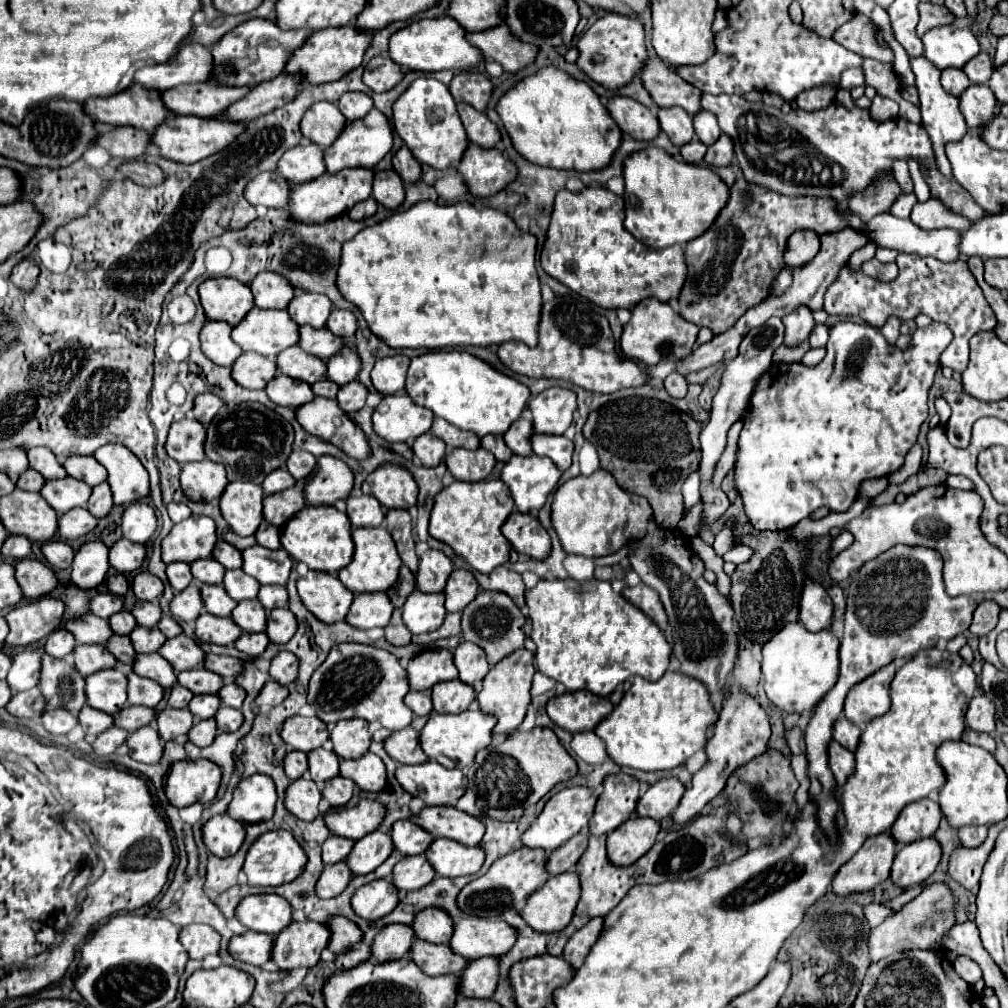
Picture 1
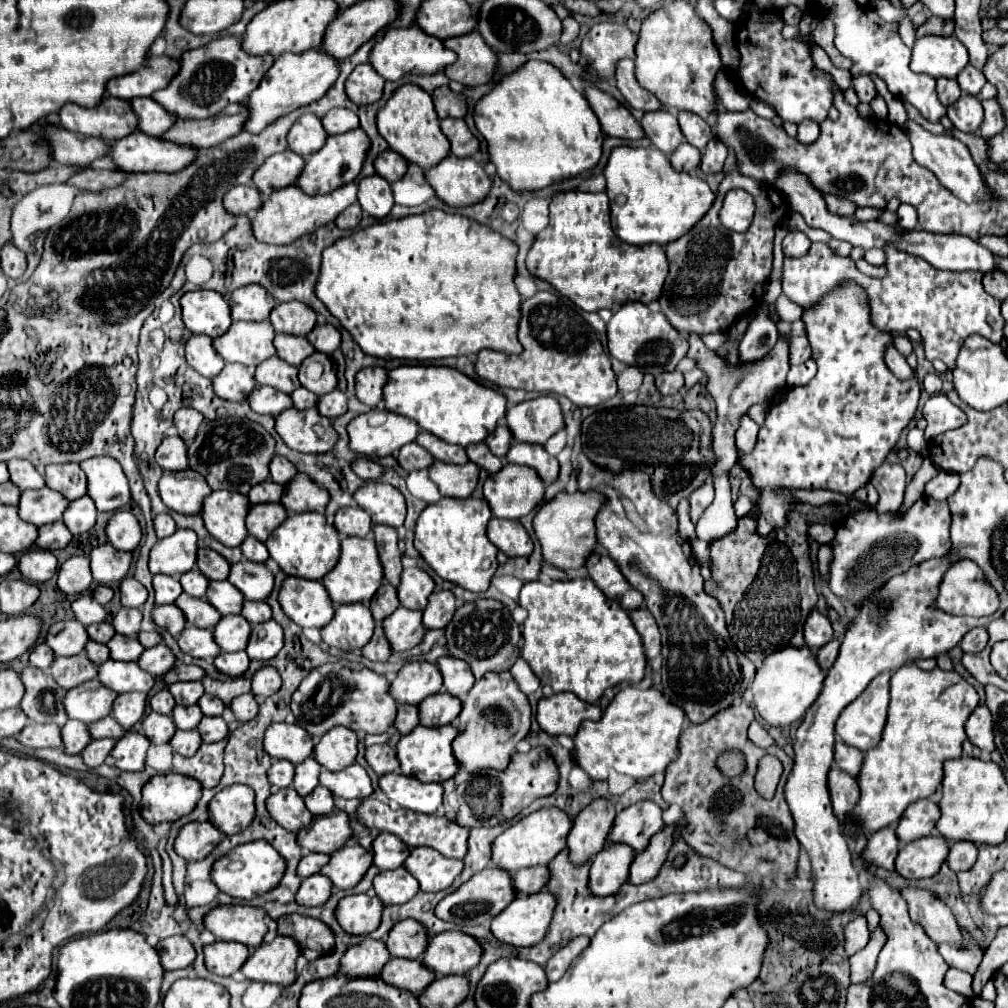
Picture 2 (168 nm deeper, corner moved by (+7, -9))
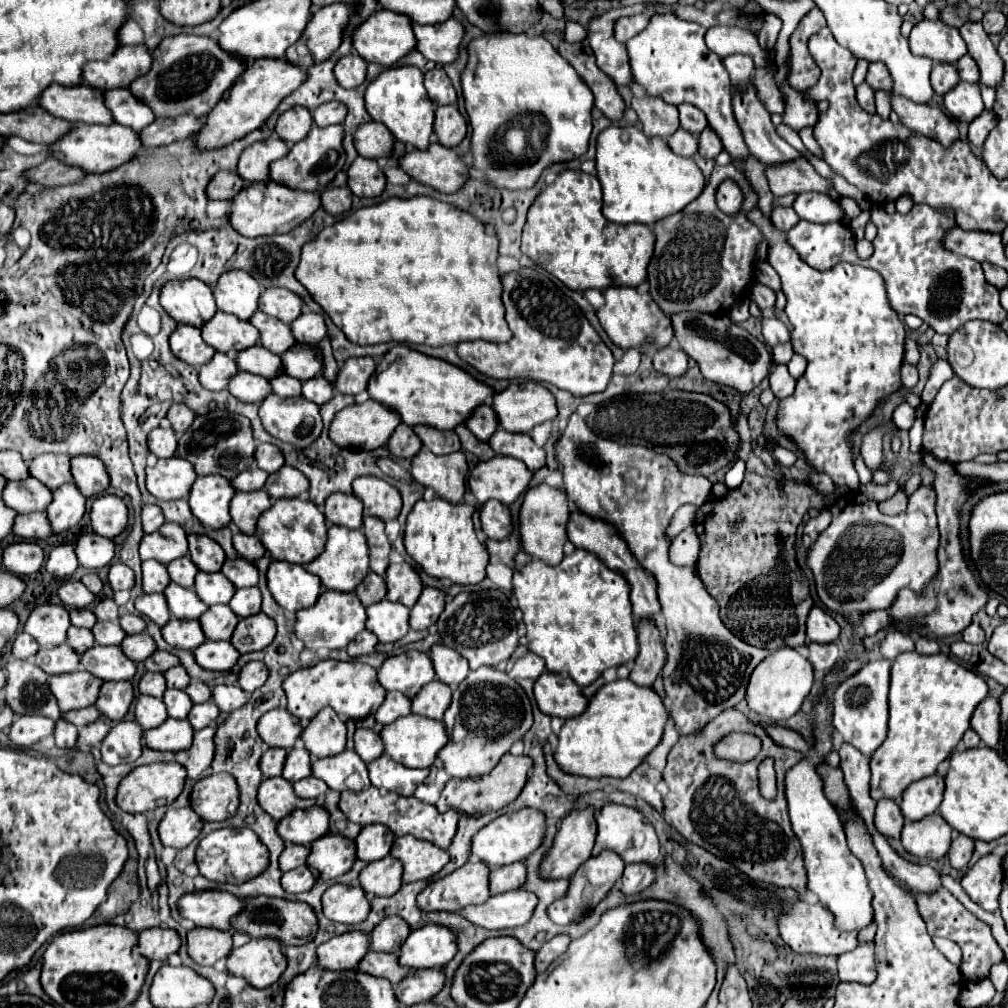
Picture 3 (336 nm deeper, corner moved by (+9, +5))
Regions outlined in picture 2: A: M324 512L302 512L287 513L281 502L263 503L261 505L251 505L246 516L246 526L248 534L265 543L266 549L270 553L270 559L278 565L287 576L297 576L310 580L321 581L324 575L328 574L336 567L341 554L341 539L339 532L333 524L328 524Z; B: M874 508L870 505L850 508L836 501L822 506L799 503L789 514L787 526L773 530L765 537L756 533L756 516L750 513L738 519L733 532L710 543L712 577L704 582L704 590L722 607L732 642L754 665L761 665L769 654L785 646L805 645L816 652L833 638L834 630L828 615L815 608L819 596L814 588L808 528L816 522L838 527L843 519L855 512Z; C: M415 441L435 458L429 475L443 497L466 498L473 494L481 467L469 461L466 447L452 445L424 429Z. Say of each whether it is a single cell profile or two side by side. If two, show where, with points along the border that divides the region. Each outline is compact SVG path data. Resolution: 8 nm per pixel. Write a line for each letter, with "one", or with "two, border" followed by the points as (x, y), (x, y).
A: two, border (289, 513), (267, 536), (264, 540), (265, 542)
B: two, border (814, 608), (807, 614), (803, 624), (802, 633), (805, 644)
C: two, border (435, 461), (457, 464), (468, 461)

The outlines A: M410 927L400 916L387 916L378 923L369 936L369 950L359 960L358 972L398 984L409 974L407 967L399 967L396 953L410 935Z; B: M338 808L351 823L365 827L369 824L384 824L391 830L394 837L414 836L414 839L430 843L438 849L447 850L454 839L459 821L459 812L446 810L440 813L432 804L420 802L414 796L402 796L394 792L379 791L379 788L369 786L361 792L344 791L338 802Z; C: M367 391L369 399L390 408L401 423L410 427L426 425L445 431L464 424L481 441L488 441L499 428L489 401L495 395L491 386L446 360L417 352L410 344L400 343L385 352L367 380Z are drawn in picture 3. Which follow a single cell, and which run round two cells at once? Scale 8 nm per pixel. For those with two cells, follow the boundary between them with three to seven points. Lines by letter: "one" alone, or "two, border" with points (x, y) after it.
A: two, border (369, 949), (378, 952), (393, 952), (395, 954)
B: one
C: two, border (489, 401), (480, 403), (465, 418), (463, 423)

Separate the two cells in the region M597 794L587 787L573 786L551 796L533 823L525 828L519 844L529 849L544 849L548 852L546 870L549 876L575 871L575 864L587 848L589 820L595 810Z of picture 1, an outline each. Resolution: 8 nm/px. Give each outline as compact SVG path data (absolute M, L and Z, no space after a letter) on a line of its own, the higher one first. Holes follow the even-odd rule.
M573 786L555 793L545 803L545 807L535 817L533 823L525 828L519 844L529 849L544 849L546 852L558 849L583 828L588 828L589 820L595 810L596 796L593 790L582 786Z
M583 828L580 833L576 833L574 837L567 840L564 845L548 852L546 870L549 876L575 871L575 864L579 861L579 857L582 857L583 850L587 848L589 836L588 828Z

